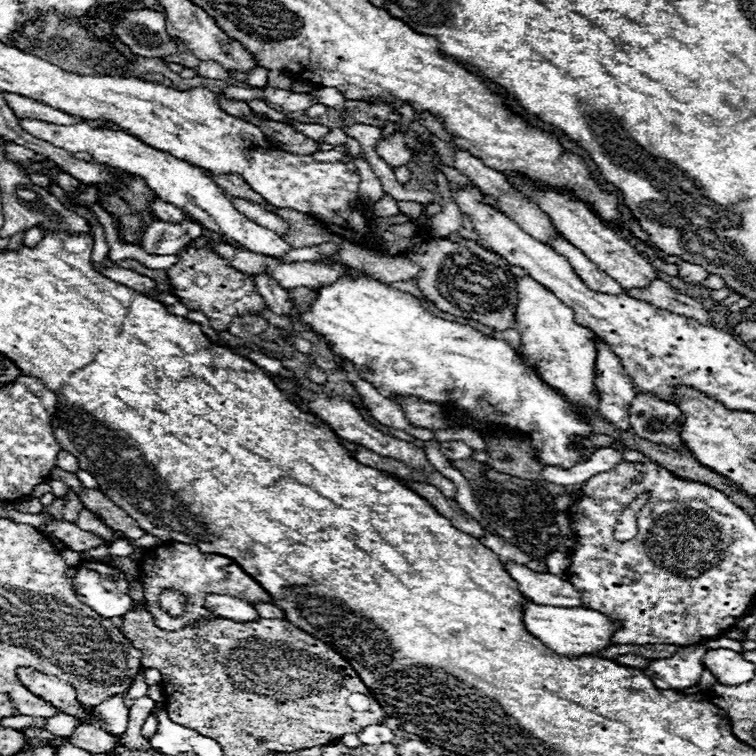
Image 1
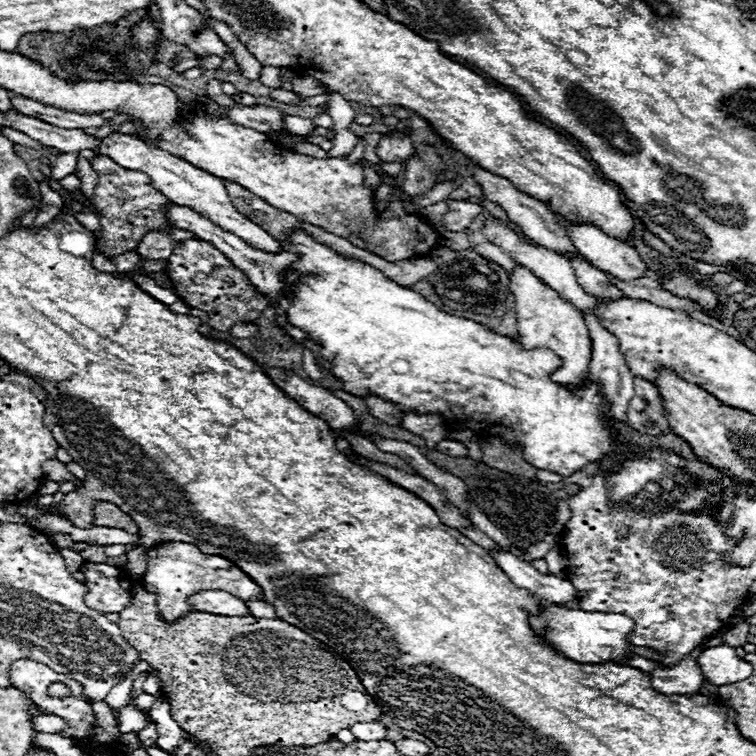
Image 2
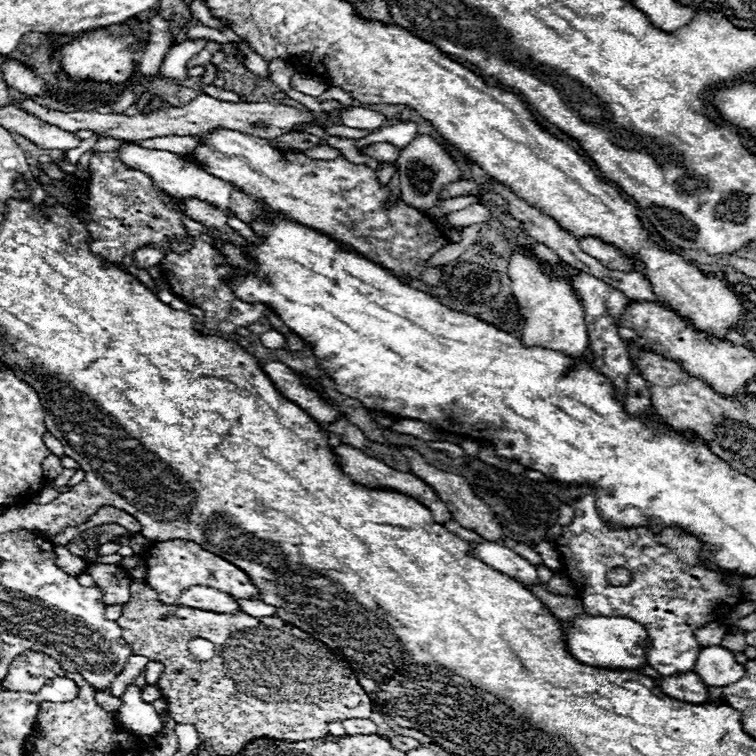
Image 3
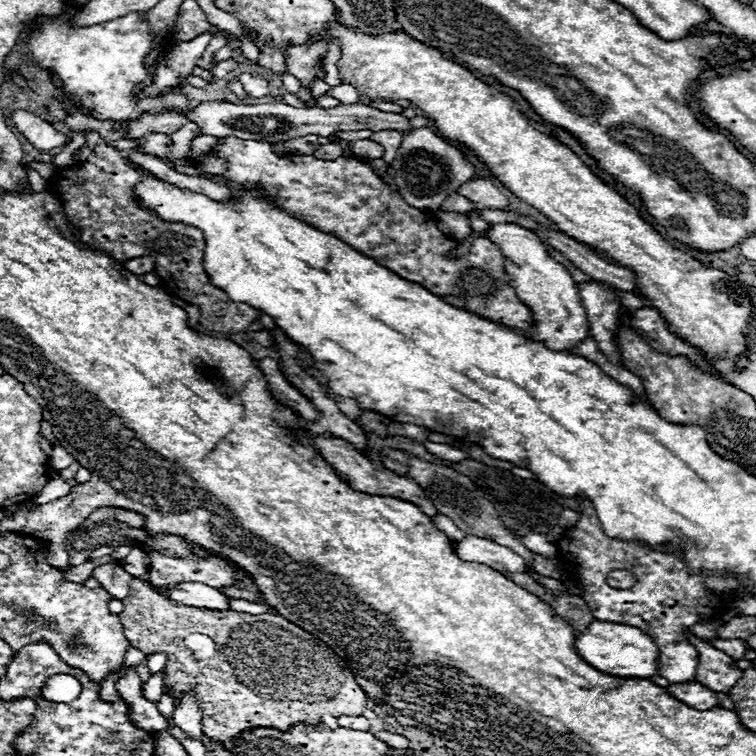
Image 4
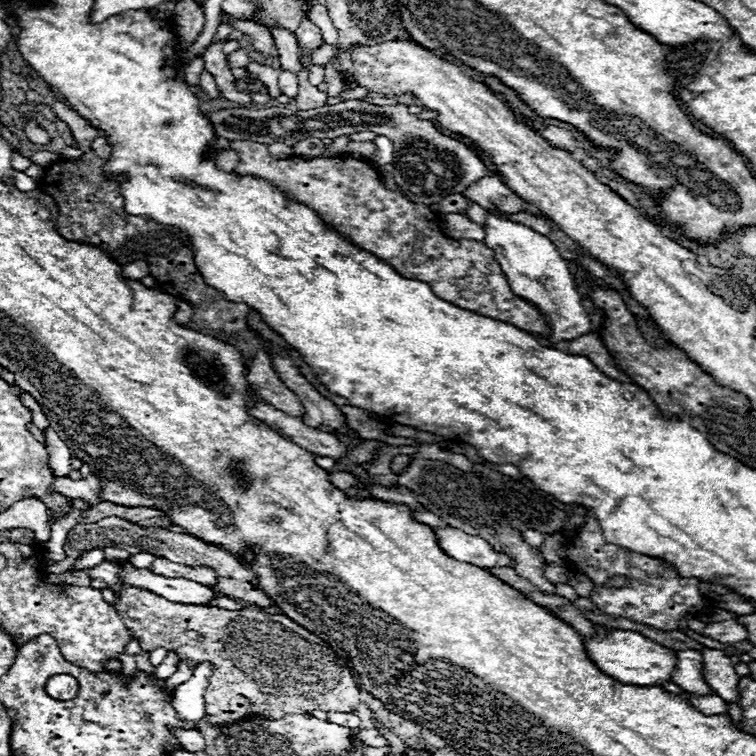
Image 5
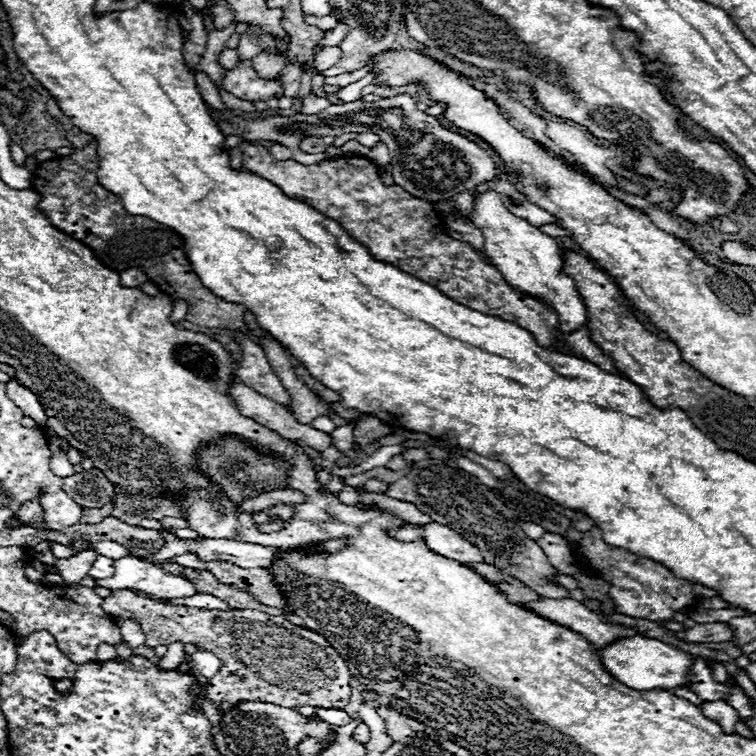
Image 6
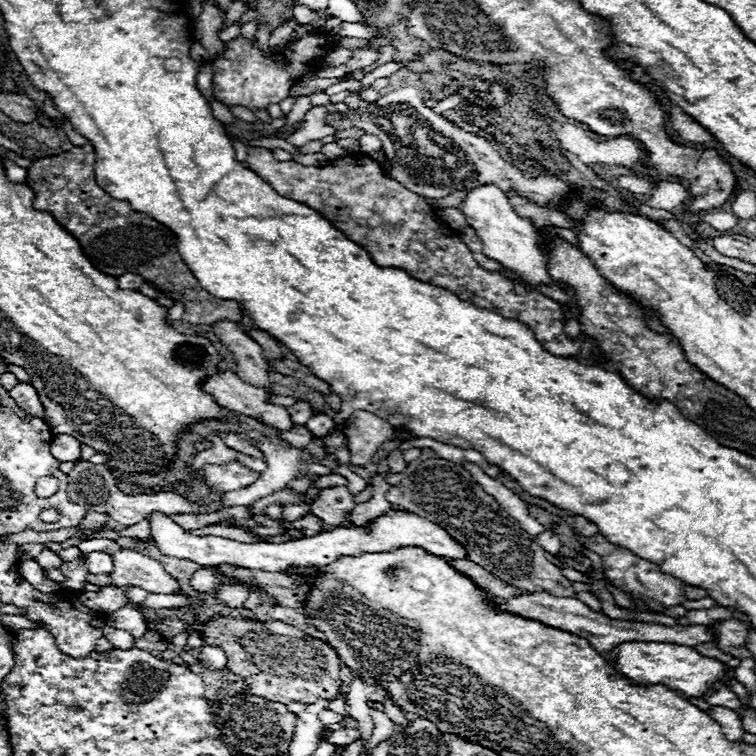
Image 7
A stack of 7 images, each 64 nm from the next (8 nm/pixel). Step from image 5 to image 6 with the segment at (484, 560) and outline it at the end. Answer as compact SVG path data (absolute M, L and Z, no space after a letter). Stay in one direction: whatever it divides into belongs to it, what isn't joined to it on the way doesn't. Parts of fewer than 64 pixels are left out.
M436 522L432 524L426 524L426 526L406 526L398 532L392 532L394 538L398 540L404 540L404 542L410 542L410 540L416 540L420 536L426 536L426 542L428 546L442 554L442 556L448 556L452 560L458 560L462 564L474 564L474 562L484 562L482 558L482 550L478 546L474 546L470 540L462 538L460 534L456 534L452 528L448 526L440 526Z

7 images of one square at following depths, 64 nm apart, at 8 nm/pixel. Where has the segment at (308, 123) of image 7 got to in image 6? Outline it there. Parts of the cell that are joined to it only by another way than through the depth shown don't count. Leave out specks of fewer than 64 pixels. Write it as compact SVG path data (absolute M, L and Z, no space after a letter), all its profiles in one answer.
M314 92L312 94L308 94L304 100L302 100L302 112L306 114L316 114L316 112L320 112L320 110L324 110L326 106L330 104L330 100L328 98L320 98L320 96L316 96Z

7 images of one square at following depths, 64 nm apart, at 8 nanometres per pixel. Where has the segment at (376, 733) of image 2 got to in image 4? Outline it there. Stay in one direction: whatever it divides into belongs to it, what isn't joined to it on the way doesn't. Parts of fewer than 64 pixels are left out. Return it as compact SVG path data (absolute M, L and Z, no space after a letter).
M340 716L338 724L342 728L348 728L348 730L360 730L360 732L370 730L370 722L364 716Z

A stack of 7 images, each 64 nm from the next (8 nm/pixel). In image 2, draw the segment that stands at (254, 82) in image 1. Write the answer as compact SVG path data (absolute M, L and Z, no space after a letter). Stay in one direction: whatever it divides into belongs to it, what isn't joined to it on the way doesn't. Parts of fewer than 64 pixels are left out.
M242 46L242 52L238 52L236 54L236 62L238 62L238 66L242 68L242 72L244 72L244 76L248 78L248 80L258 80L260 78L260 72L262 72L262 64L258 64L254 58L248 58L248 54L246 54L246 50L244 50L244 46Z

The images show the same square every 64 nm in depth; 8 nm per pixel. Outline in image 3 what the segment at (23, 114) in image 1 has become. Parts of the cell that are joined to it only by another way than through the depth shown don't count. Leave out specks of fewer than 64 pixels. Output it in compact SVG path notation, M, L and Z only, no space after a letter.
M208 94L198 96L196 100L184 104L184 106L166 106L162 110L154 110L152 114L138 114L138 116L122 116L122 114L100 114L100 112L56 112L56 110L48 110L32 100L24 100L18 104L20 110L34 114L36 118L42 118L44 122L64 128L64 130L94 130L98 134L104 134L108 138L118 138L118 140L146 140L146 138L154 138L154 136L168 136L168 134L176 134L176 136L184 136L184 134L198 134L198 132L208 132L214 130L216 126L224 126L230 130L240 130L244 134L256 134L260 138L276 138L280 134L286 134L292 130L294 124L298 122L314 122L314 114L312 112L298 112L290 106L276 106L276 104L268 104L268 102L250 102L250 104L234 104L234 102L222 102L216 100Z

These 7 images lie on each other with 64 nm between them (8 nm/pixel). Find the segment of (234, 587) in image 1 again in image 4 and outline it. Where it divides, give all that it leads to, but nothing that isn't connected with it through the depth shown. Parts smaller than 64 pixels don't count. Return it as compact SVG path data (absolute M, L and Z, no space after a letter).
M194 546L192 556L188 556L188 558L174 558L174 556L166 556L162 552L156 552L156 550L150 550L148 558L150 558L150 566L148 566L146 578L154 586L154 590L162 592L162 594L164 594L166 586L176 586L176 584L182 584L182 582L204 582L208 586L216 586L218 590L238 584L232 566L228 562L224 564L222 558L216 558L208 552L204 552L200 546Z

